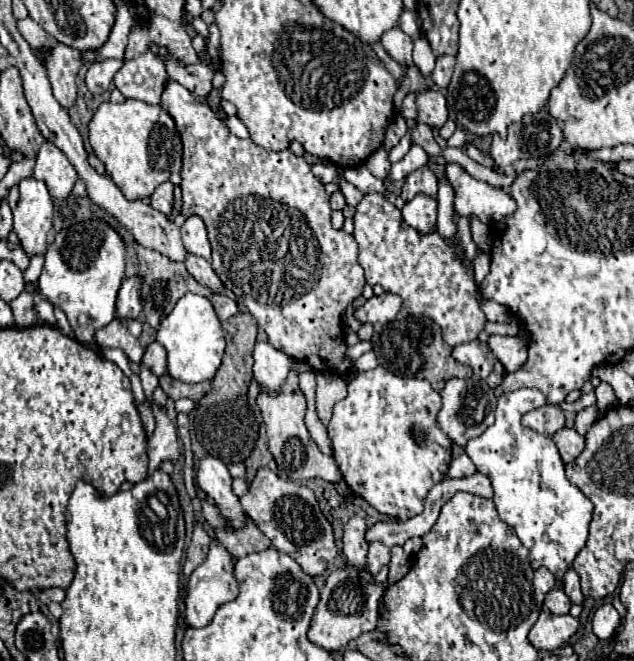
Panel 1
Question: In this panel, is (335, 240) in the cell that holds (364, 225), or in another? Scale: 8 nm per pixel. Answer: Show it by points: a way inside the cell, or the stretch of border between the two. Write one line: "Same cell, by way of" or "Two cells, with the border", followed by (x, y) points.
Two cells, with the border (353, 234), (355, 241), (357, 241), (358, 243), (358, 262), (359, 265), (361, 265), (361, 267), (363, 268), (366, 284)

